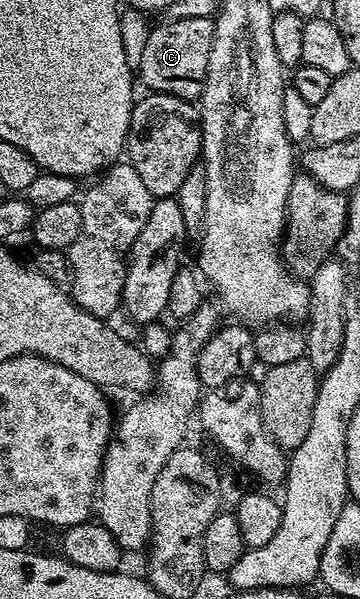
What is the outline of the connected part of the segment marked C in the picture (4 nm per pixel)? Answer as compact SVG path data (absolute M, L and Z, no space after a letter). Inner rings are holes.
M169 19L152 28L147 37L147 50L143 61L135 69L139 83L150 92L158 95L174 95L190 101L200 100L207 69L211 61L214 20L208 19Z

